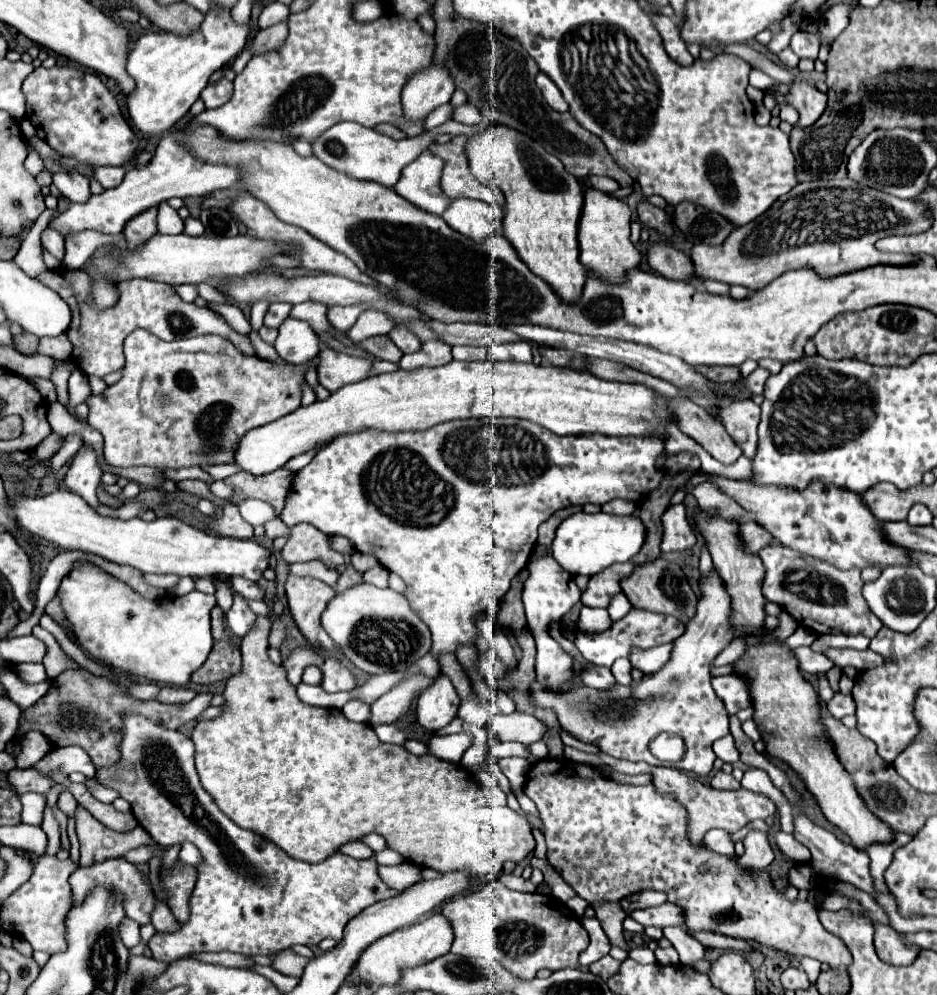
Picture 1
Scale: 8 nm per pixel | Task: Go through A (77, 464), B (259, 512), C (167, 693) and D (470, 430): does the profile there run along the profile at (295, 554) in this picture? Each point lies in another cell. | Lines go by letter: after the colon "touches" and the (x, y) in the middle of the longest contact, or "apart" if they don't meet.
A: apart
B: touches (270, 520)
C: apart
D: touches (304, 522)

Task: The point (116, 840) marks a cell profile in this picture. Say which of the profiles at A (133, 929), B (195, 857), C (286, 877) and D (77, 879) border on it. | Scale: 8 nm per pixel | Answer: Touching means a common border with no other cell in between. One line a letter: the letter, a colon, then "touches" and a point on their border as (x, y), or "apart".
A: apart
B: apart
C: touches (148, 832)
D: touches (100, 861)

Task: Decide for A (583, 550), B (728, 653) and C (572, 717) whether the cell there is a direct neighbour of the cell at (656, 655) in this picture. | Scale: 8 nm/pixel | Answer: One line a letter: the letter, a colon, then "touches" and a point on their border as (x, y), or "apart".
A: apart
B: apart
C: touches (663, 664)

